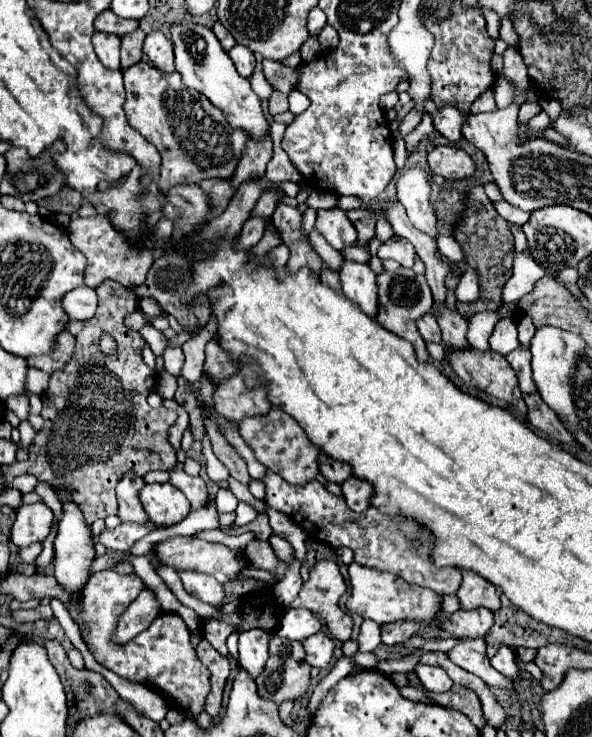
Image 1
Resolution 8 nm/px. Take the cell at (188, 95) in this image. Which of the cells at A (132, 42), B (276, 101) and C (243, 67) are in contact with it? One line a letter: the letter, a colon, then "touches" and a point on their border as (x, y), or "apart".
A: touches (131, 65)
B: apart
C: apart

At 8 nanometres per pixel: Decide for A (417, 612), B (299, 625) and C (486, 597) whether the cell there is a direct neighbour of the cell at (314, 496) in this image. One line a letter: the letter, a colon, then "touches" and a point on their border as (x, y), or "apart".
A: touches (399, 577)
B: apart
C: touches (460, 583)

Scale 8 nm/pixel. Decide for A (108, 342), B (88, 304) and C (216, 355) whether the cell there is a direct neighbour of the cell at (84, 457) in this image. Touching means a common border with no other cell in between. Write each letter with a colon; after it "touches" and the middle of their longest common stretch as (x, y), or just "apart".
A: touches (115, 341)
B: touches (95, 310)
C: apart

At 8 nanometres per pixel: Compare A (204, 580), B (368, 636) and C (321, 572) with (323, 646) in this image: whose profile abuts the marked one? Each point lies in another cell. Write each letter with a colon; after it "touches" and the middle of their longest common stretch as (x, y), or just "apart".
A: apart
B: apart
C: touches (328, 633)

